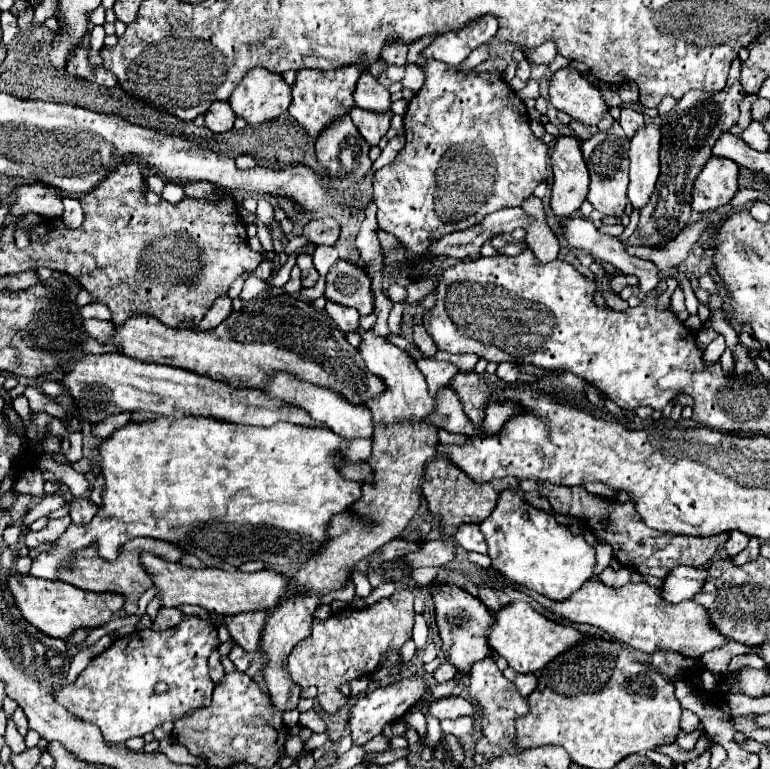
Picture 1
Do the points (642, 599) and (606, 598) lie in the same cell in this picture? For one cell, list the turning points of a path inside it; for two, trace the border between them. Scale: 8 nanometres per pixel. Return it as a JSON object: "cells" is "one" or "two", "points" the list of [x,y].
{"cells":"one","points":[[623,605]]}

